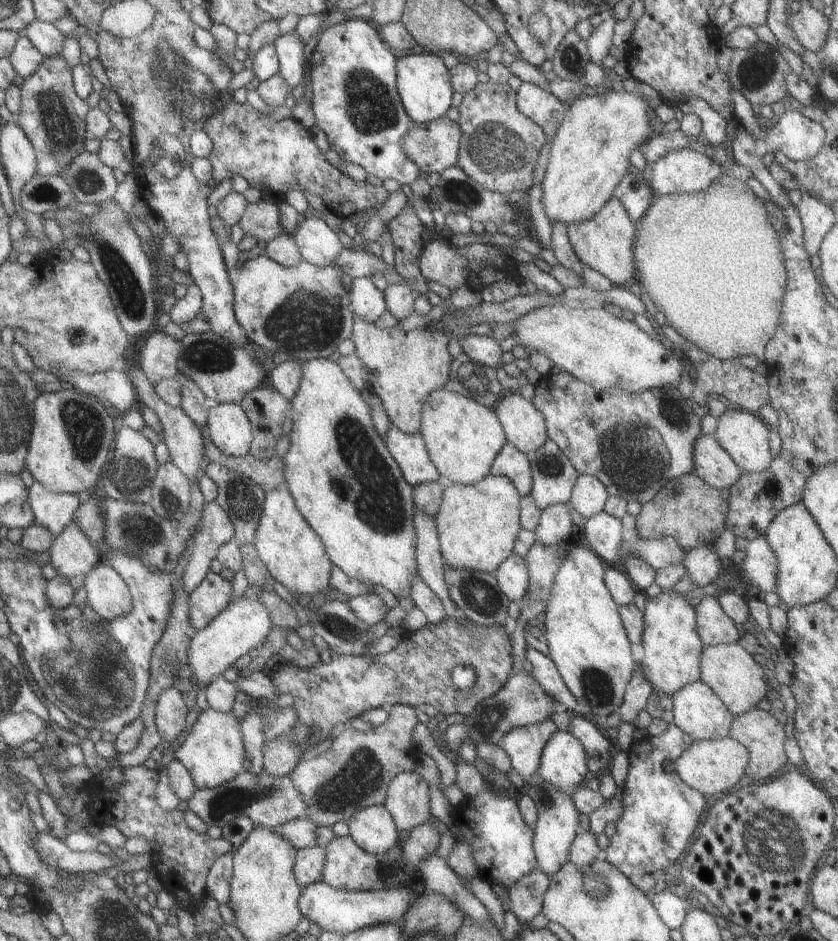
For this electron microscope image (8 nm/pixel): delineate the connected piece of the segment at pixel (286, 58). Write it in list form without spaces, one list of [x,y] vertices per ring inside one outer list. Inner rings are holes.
[[[293,32],[277,35],[274,51],[278,60],[278,72],[290,90],[303,76],[303,45],[304,42]]]

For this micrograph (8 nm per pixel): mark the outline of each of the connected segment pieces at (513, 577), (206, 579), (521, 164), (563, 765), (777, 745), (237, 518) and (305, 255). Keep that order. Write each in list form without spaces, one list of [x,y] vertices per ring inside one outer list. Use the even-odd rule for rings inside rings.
[[[510,554],[492,572],[497,588],[510,600],[519,601],[528,588],[528,576],[523,557]]]
[[[208,571],[188,594],[188,619],[195,629],[202,629],[215,618],[232,599],[231,583],[219,573]]]
[[[479,81],[462,95],[455,121],[460,139],[453,166],[494,193],[526,192],[531,188],[535,159],[545,143],[544,132],[517,110],[513,90],[507,85]]]
[[[557,731],[545,743],[535,774],[570,793],[589,776],[586,760],[581,743],[569,731]]]
[[[756,707],[746,713],[734,715],[730,722],[728,737],[747,749],[748,761],[744,773],[755,782],[769,780],[779,774],[783,766],[787,766],[787,759],[783,752],[783,742],[786,738],[783,725],[772,714],[763,709]]]
[[[216,462],[207,463],[205,476],[215,483],[217,496],[214,501],[223,509],[226,517],[231,521],[234,528],[233,538],[237,539],[239,544],[251,543],[262,511],[262,500],[265,492],[250,478],[234,470],[229,470]]]
[[[318,216],[301,218],[291,235],[300,258],[320,267],[331,265],[341,248],[335,232]]]

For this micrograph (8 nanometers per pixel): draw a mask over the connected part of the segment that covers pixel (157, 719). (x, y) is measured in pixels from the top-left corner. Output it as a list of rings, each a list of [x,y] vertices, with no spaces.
[[[175,686],[161,690],[155,701],[154,725],[161,742],[173,742],[175,737],[184,730],[185,714],[189,711],[180,691]]]

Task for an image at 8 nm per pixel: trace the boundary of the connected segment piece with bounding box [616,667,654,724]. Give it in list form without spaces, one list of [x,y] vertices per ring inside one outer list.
[[[635,667],[627,686],[624,688],[624,693],[617,707],[620,722],[632,722],[638,712],[644,710],[647,698],[653,693],[651,683],[646,679],[639,667]]]

